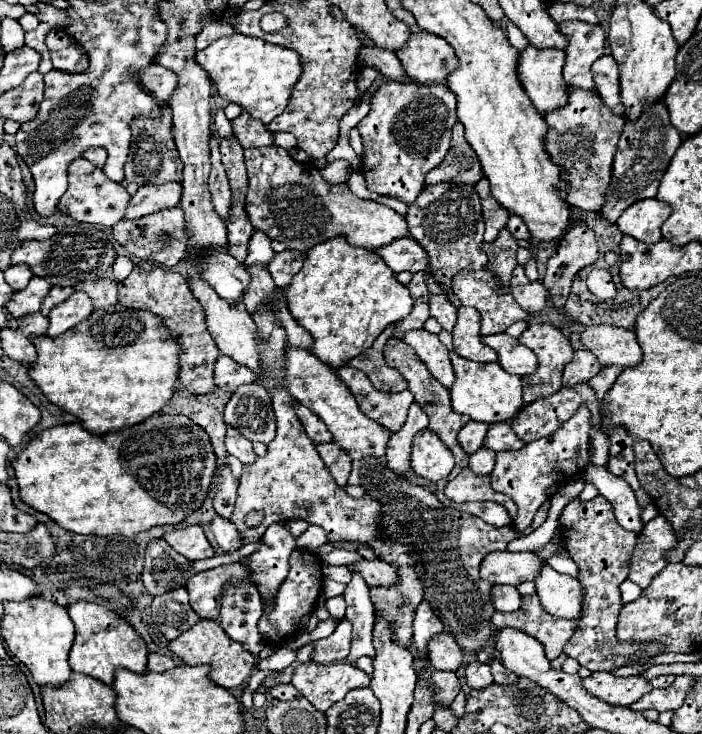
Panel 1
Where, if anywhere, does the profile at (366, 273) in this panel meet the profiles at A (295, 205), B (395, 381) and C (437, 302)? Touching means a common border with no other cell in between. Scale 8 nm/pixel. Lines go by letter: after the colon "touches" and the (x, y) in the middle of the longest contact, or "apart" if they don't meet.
A: touches (346, 241)
B: touches (371, 343)
C: apart

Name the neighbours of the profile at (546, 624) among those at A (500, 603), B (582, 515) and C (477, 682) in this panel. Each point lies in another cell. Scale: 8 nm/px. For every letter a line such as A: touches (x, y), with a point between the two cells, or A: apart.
A: touches (511, 611)
B: touches (571, 637)
C: apart

